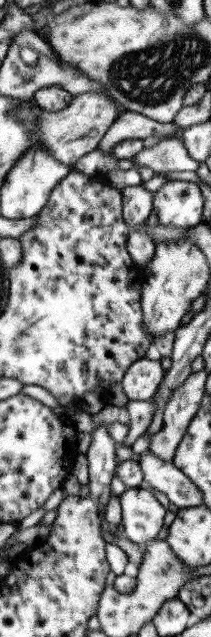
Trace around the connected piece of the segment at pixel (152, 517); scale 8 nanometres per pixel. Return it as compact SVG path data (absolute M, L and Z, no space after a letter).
M138 487L126 489L118 496L121 505L122 536L133 543L146 545L155 540L167 523L165 510L152 493Z

